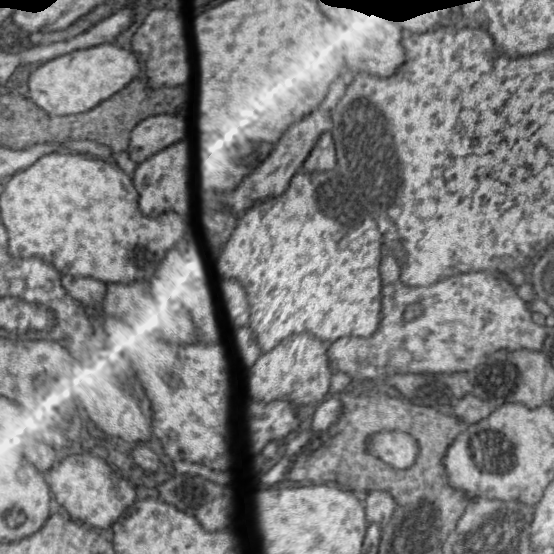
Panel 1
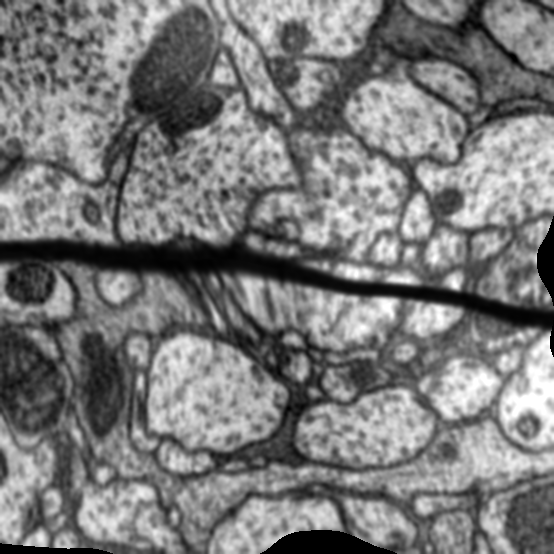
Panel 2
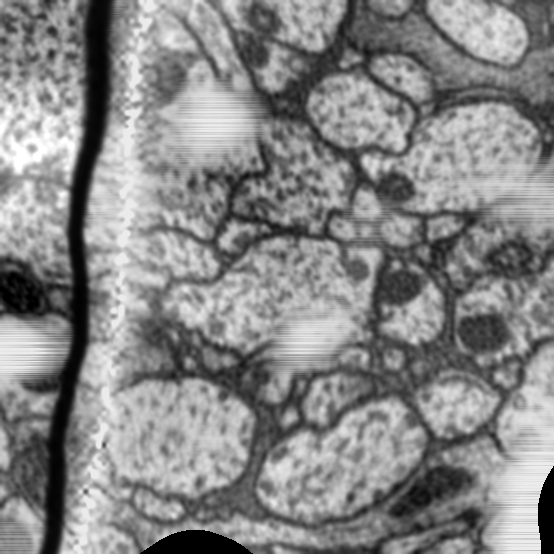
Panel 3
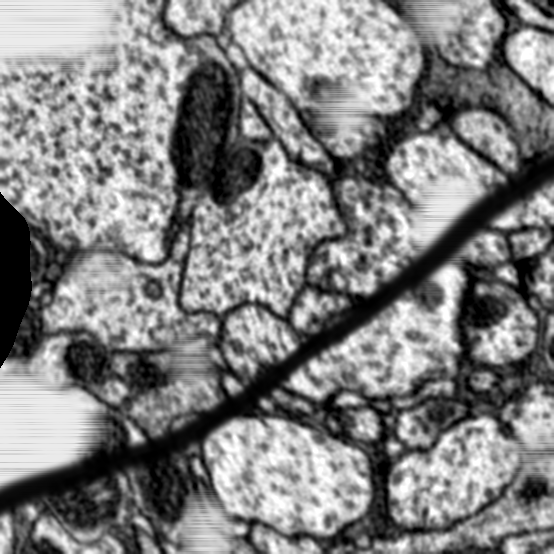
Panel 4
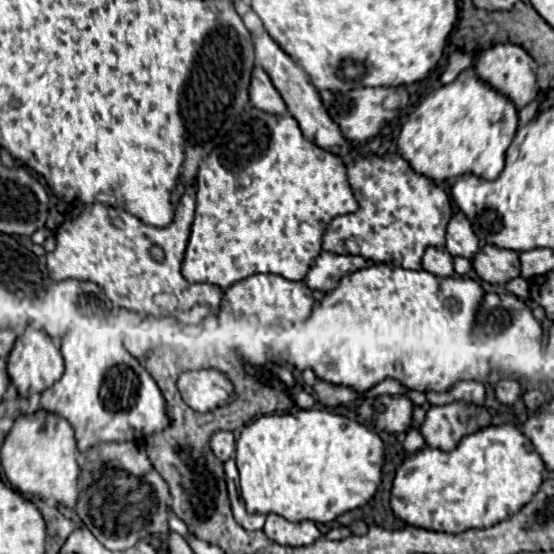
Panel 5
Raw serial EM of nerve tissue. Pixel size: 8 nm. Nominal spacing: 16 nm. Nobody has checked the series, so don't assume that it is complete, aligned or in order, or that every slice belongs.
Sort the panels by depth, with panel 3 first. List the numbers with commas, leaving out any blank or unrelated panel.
3, 5, 4, 2, 1

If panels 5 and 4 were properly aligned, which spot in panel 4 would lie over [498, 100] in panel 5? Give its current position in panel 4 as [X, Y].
[485, 165]

